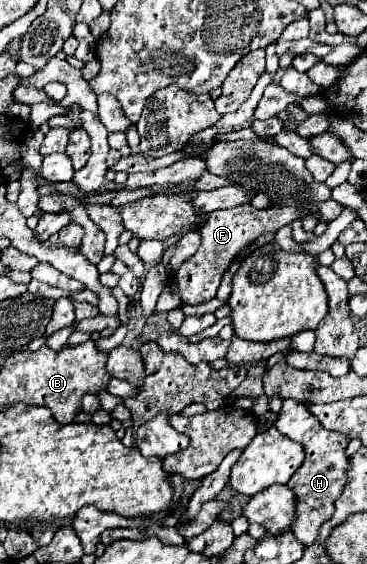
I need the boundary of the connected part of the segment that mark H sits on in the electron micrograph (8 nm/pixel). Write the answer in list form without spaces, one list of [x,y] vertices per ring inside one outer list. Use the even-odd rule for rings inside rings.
[[[284,400],[282,410],[278,412],[278,420],[274,424],[284,436],[292,438],[294,442],[300,442],[304,446],[306,458],[302,466],[296,470],[296,474],[290,478],[288,486],[296,494],[296,508],[298,508],[298,520],[292,526],[292,532],[298,536],[298,540],[304,546],[312,546],[318,540],[320,526],[334,514],[334,502],[342,492],[342,486],[346,484],[346,468],[348,468],[348,456],[344,454],[344,446],[350,440],[344,434],[336,434],[330,430],[324,430],[322,424],[314,414],[310,414],[308,406]]]

